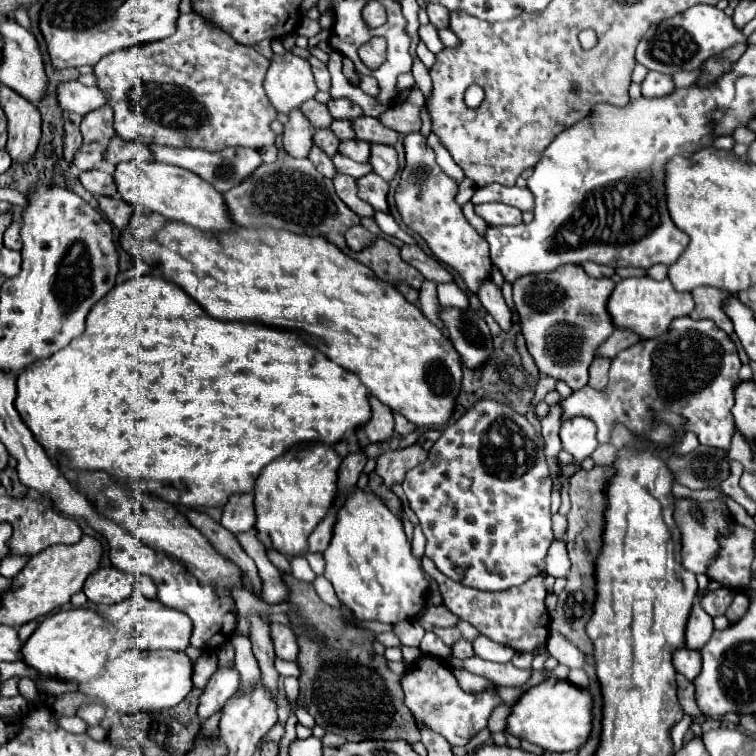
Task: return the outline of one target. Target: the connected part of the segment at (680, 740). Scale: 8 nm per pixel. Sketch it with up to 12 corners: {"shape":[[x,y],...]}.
{"shape":[[684,715],[671,730],[673,755],[684,745],[684,736],[692,718]]}

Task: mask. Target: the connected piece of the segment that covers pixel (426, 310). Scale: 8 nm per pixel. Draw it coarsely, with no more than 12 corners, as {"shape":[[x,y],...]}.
{"shape":[[424,280],[419,307],[423,314],[446,335],[438,316],[440,303],[436,284]]}

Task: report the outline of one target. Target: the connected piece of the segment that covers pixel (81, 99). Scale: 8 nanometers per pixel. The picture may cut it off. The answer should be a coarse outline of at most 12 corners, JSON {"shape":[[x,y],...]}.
{"shape":[[80,82],[58,88],[64,110],[86,116],[110,106],[108,96],[98,88]]}

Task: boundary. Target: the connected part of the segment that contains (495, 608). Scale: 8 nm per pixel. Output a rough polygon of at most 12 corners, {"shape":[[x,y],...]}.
{"shape":[[444,576],[444,606],[516,652],[548,654],[542,576],[484,592]]}

